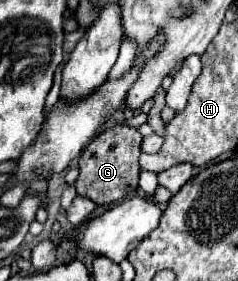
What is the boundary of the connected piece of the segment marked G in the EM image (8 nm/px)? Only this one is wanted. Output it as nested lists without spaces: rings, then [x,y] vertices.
[[[126,124],[112,126],[96,136],[82,152],[78,160],[80,176],[76,182],[76,192],[84,198],[94,200],[98,206],[114,204],[132,194],[138,188],[138,156],[142,154],[142,134],[138,128],[130,128]]]

